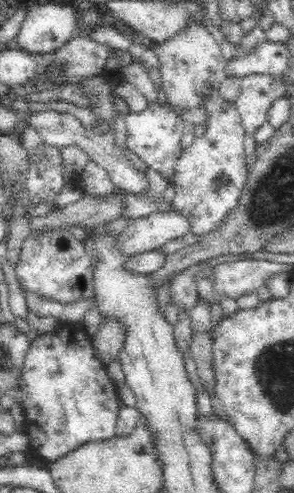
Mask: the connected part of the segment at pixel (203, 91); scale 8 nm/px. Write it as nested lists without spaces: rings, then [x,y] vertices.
[[[191,23],[189,29],[181,31],[173,39],[163,43],[155,43],[152,49],[157,55],[159,71],[166,102],[176,113],[185,113],[193,109],[201,109],[211,93],[218,91],[221,82],[227,78],[225,59],[217,41],[205,27]]]

